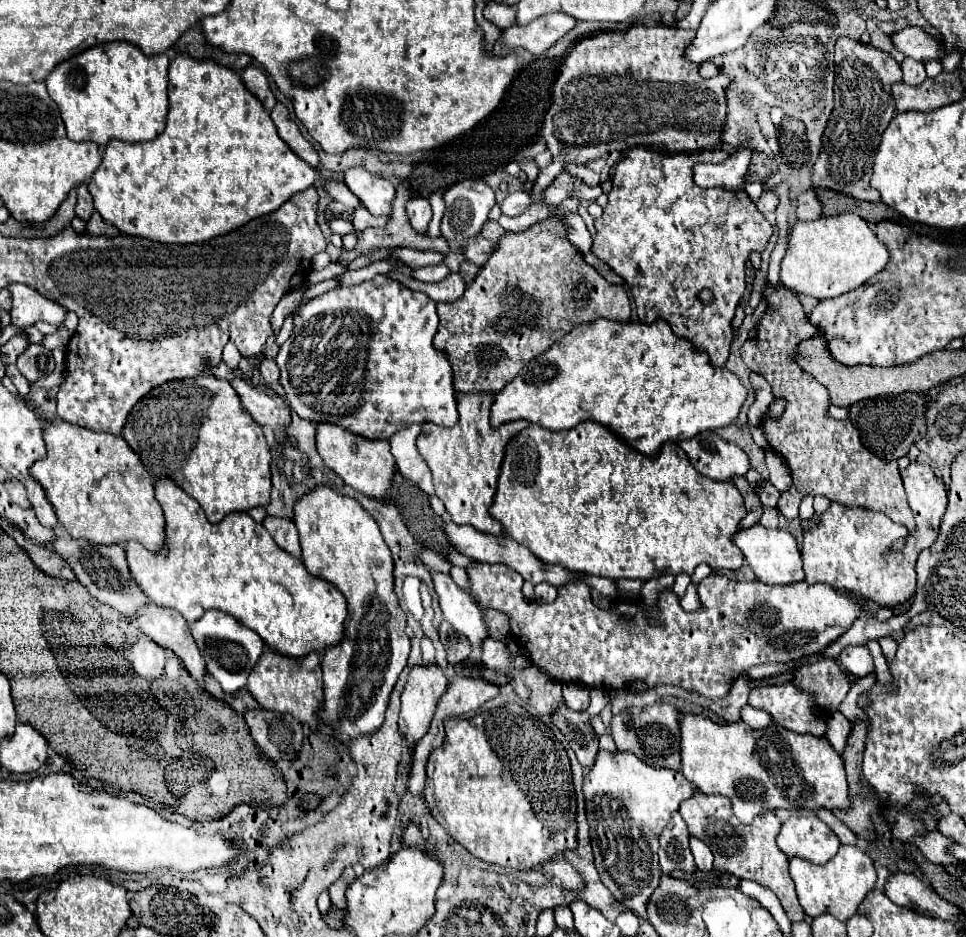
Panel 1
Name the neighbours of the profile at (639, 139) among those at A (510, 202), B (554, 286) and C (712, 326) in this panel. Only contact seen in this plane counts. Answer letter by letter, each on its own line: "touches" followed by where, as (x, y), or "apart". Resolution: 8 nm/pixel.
A: touches (521, 212)
B: touches (530, 227)
C: touches (669, 150)

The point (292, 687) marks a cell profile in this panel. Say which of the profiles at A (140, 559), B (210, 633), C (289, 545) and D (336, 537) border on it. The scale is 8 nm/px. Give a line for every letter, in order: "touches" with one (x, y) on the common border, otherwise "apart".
A: touches (291, 656)
B: touches (254, 667)
C: apart
D: touches (323, 691)

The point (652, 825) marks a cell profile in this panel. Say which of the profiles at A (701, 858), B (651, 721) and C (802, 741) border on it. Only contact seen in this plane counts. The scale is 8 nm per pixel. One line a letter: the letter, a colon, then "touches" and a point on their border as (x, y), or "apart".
A: apart
B: touches (645, 762)
C: touches (688, 779)

